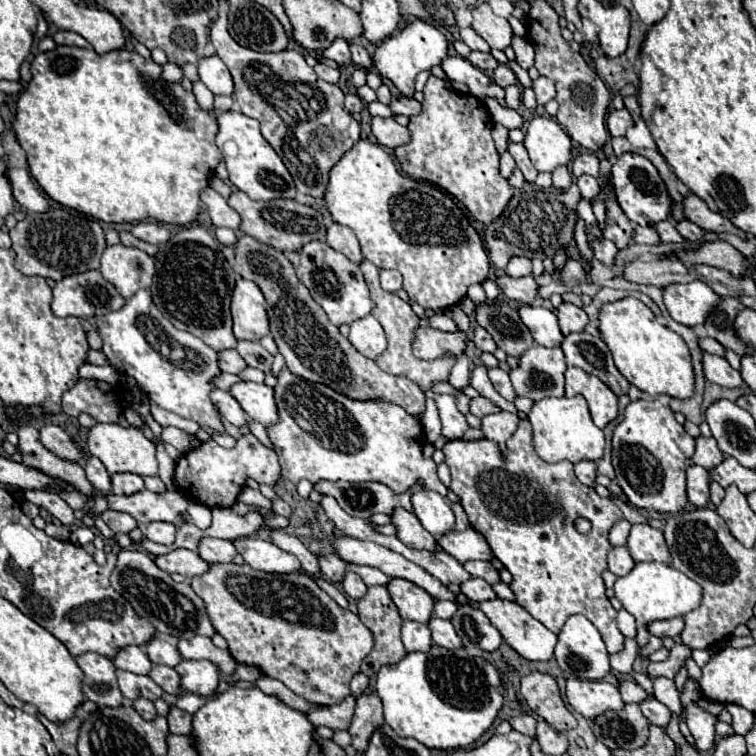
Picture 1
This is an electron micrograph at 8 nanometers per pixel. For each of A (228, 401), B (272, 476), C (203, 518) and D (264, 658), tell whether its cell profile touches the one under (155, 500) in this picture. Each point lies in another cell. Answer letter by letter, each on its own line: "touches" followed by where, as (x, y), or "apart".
A: apart
B: touches (184, 494)
C: touches (186, 510)
D: apart

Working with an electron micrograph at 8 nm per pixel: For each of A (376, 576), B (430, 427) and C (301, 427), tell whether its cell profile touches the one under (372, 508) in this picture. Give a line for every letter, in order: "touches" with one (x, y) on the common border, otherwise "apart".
A: apart
B: apart
C: touches (364, 482)

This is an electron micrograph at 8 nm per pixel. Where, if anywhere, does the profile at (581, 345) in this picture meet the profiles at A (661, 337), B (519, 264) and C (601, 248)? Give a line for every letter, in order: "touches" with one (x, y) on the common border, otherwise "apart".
A: touches (613, 360)
B: apart
C: apart

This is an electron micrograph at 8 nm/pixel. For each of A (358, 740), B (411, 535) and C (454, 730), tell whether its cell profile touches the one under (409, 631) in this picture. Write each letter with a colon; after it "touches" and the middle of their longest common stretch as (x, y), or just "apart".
A: apart
B: apart
C: touches (421, 651)

